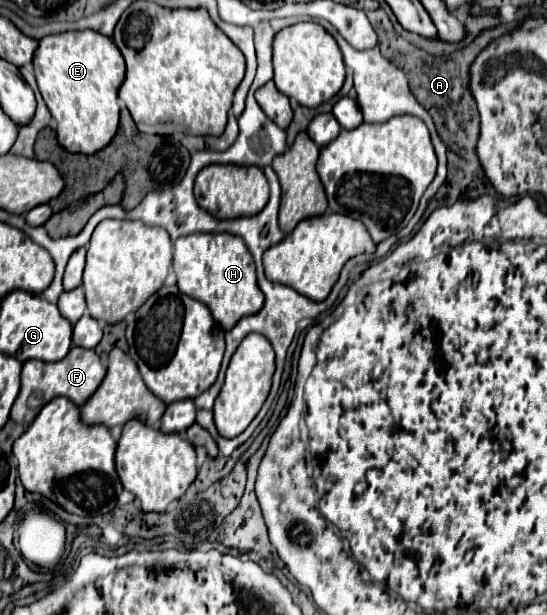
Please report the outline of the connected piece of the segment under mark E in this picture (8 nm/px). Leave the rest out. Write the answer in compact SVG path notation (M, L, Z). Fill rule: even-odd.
M95 30L51 34L39 40L33 58L41 96L57 120L57 140L69 152L95 154L119 128L117 92L125 78L125 60L111 38Z

